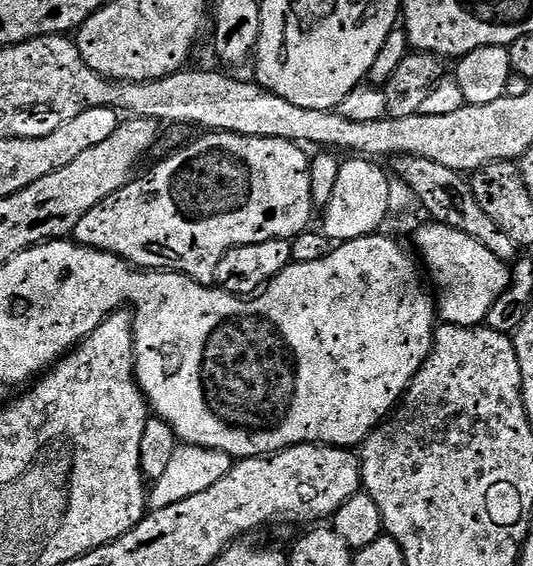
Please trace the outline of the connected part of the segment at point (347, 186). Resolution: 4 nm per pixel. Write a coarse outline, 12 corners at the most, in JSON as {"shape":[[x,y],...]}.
{"shape":[[349,157],[323,208],[330,241],[375,235],[390,218],[390,176]]}

